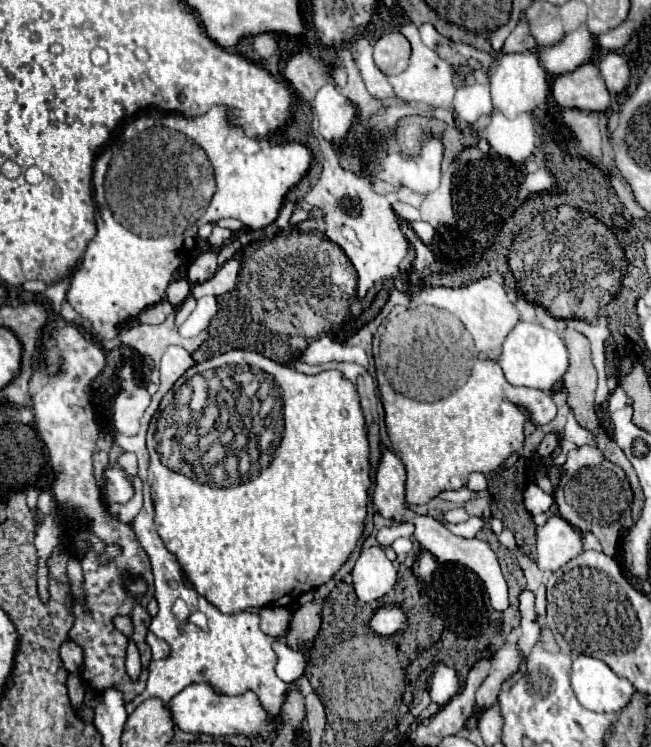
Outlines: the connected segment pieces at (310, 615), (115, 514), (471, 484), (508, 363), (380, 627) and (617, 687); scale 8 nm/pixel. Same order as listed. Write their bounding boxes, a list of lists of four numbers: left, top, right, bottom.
[[284,506,374,652],[106,478,142,524],[466,472,488,492],[496,322,568,390],[368,604,408,636],[572,654,634,712]]

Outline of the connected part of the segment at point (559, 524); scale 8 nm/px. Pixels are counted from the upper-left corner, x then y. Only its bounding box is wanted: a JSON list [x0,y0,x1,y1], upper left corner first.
[536,516,582,570]

